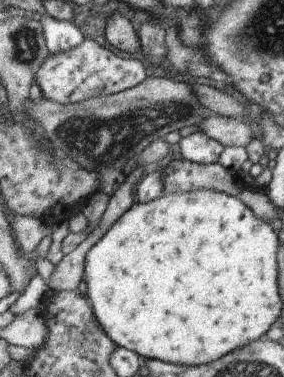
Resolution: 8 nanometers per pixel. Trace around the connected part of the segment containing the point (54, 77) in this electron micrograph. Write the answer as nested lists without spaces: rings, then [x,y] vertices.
[[[86,39],[83,45],[71,51],[50,55],[39,69],[35,83],[40,85],[44,97],[69,105],[69,103],[82,103],[91,97],[114,95],[134,89],[148,80],[150,75],[152,72],[147,60],[118,57],[107,47],[103,47],[99,41]]]

